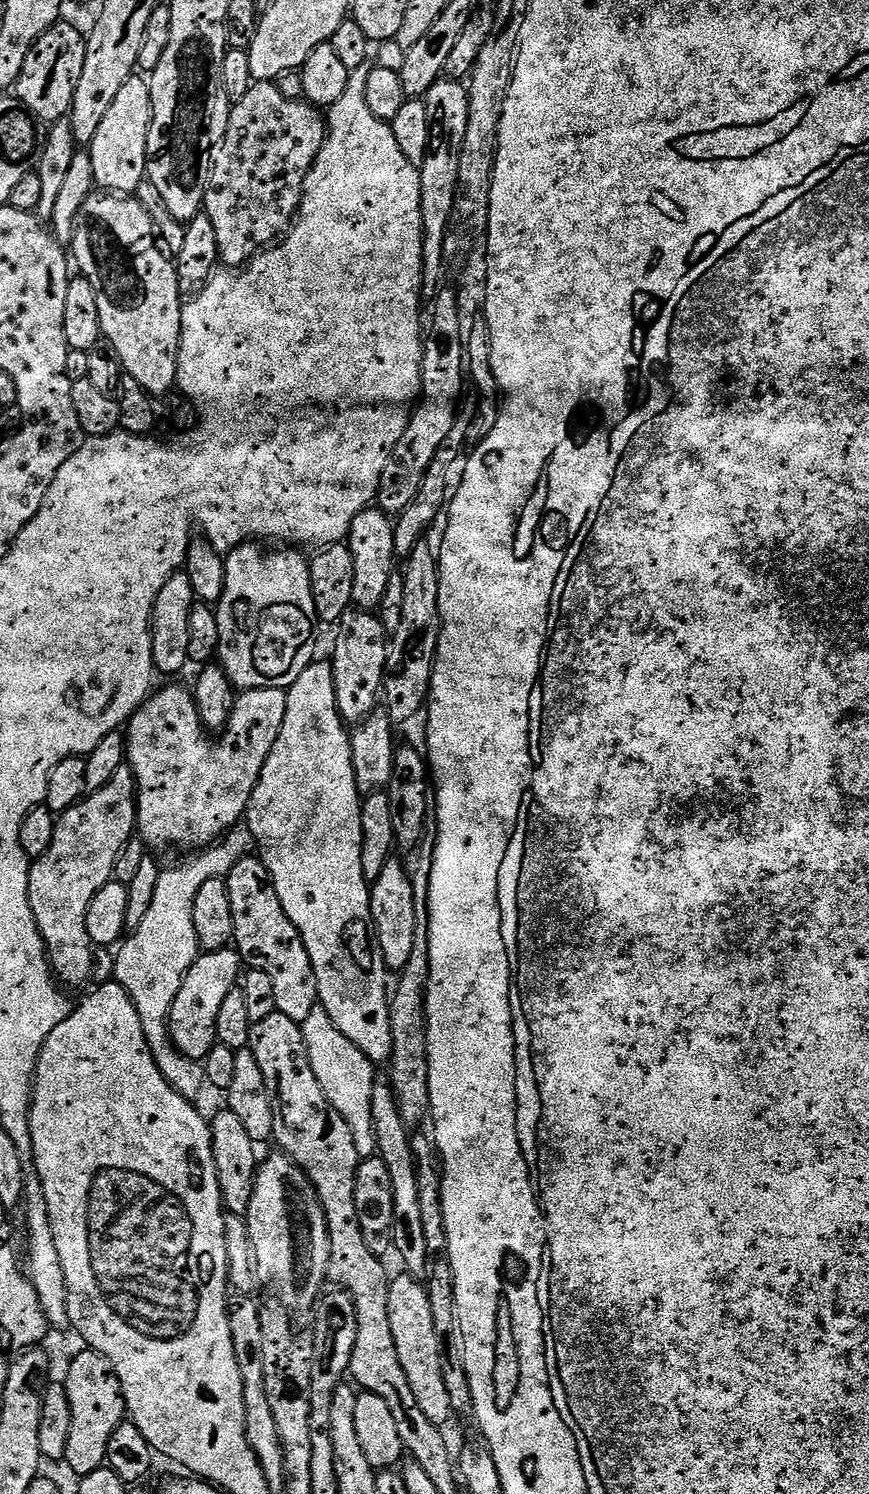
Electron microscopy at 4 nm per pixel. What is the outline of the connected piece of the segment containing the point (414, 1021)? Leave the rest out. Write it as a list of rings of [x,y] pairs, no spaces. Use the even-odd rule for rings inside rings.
[[[417,931],[414,938],[414,951],[410,953],[410,962],[399,973],[400,985],[395,985],[391,997],[392,1013],[390,1030],[392,1031],[392,1054],[390,1079],[392,1089],[396,1091],[396,1100],[400,1103],[400,1113],[405,1124],[415,1126],[420,1119],[429,1115],[430,1109],[430,1058],[428,1057],[428,934]]]

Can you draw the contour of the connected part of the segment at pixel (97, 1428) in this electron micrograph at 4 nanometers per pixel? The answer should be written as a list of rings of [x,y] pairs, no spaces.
[[[83,1350],[72,1360],[68,1368],[68,1377],[62,1380],[66,1394],[70,1398],[70,1442],[66,1442],[66,1454],[63,1463],[76,1478],[94,1474],[94,1470],[105,1467],[108,1447],[114,1430],[125,1423],[126,1409],[124,1395],[118,1374],[102,1354]]]

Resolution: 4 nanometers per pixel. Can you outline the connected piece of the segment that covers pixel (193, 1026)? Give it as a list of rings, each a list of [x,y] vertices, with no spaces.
[[[235,947],[219,948],[197,956],[194,966],[190,966],[182,982],[182,990],[178,990],[178,998],[174,998],[174,1006],[168,1019],[168,1037],[183,1056],[203,1061],[208,1051],[218,1043],[218,1010],[225,1001],[226,994],[230,994],[230,990],[234,990],[241,980],[242,961]]]

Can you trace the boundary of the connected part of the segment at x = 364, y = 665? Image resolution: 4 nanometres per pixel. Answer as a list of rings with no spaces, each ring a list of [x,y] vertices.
[[[350,610],[338,622],[339,628],[336,649],[330,655],[336,701],[345,725],[359,726],[377,711],[381,703],[384,677],[388,670],[390,634],[384,629],[379,615],[372,610]]]

